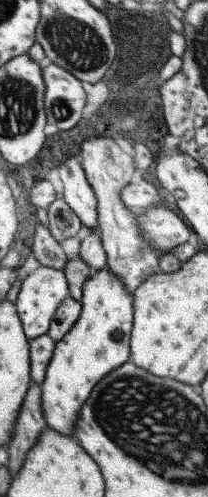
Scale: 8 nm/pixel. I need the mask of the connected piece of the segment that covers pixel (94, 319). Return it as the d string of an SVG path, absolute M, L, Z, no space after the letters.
M108 269L95 271L82 283L81 310L74 325L56 341L44 379L40 384L40 409L46 427L72 435L82 403L92 387L112 369L129 361L129 335L132 329L133 293L128 293L122 281Z

